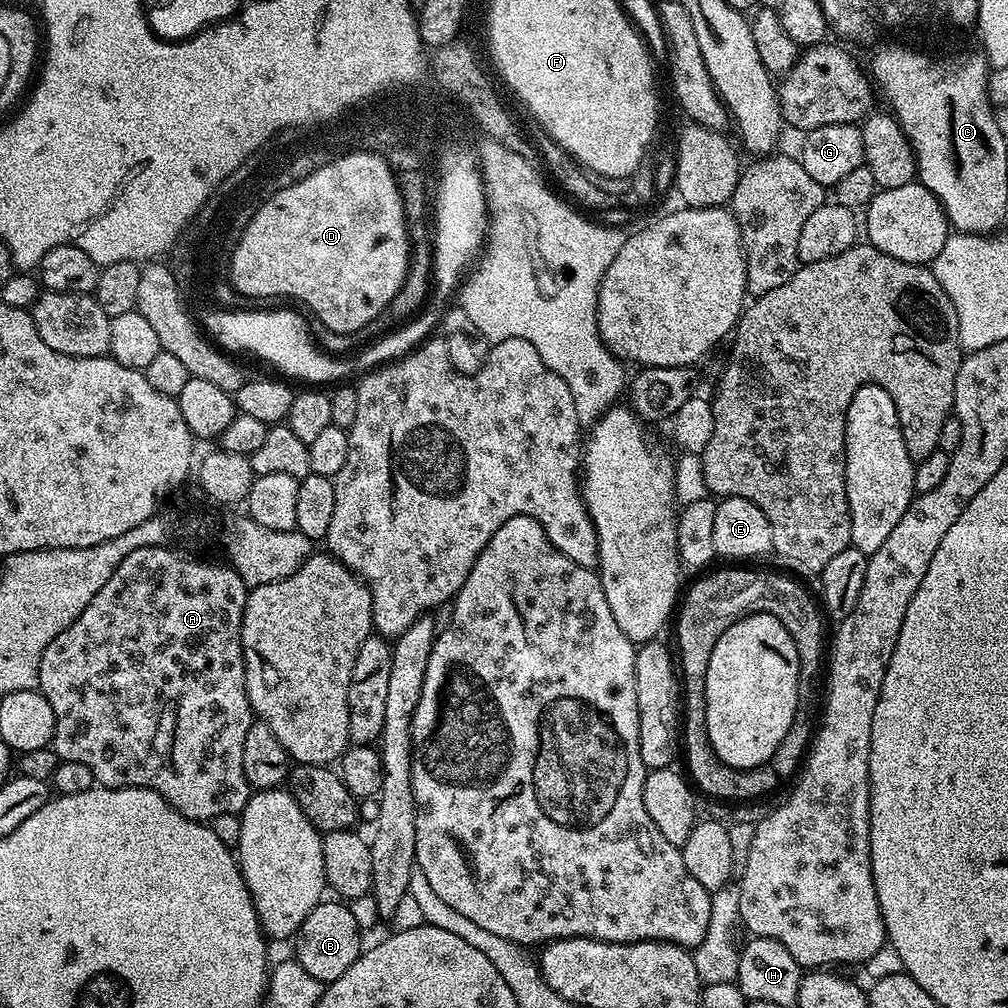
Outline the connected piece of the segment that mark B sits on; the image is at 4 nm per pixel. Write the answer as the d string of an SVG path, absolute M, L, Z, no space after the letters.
M325 899L317 904L314 910L310 910L306 922L302 922L294 940L296 963L301 964L306 974L321 982L331 982L346 974L346 970L350 970L350 966L359 958L362 951L362 945L360 945L362 930L354 918L351 907L347 903L331 899Z

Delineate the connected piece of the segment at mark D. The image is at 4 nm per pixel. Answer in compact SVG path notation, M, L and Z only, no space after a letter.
M348 150L336 157L320 169L314 170L309 176L282 189L269 197L267 201L261 204L260 208L249 219L236 241L232 250L231 264L228 265L228 275L233 287L247 298L253 296L293 296L296 300L301 300L326 327L332 332L356 332L367 329L371 320L377 319L380 313L387 309L388 303L391 302L398 294L402 282L408 273L408 253L410 251L410 241L408 239L408 219L404 217L404 203L400 186L396 182L396 174L393 165L383 155L375 151Z

